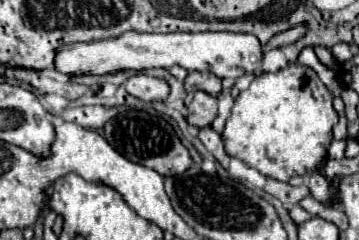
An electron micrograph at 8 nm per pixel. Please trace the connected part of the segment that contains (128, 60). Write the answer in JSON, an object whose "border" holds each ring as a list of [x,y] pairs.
{"border":[[[124,32],[112,40],[98,40],[92,44],[72,44],[60,48],[56,56],[56,68],[70,74],[106,74],[116,70],[146,70],[146,68],[170,68],[174,64],[186,70],[212,72],[218,78],[238,78],[246,72],[254,72],[262,58],[262,44],[252,34],[234,32],[174,32],[174,34],[146,34]]]}

